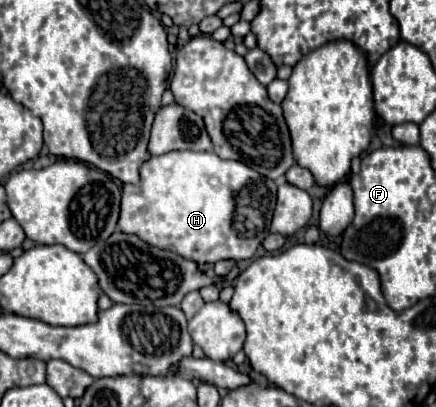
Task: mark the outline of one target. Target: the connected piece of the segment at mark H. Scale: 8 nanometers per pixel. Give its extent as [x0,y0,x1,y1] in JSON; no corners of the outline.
[119,151,277,265]

